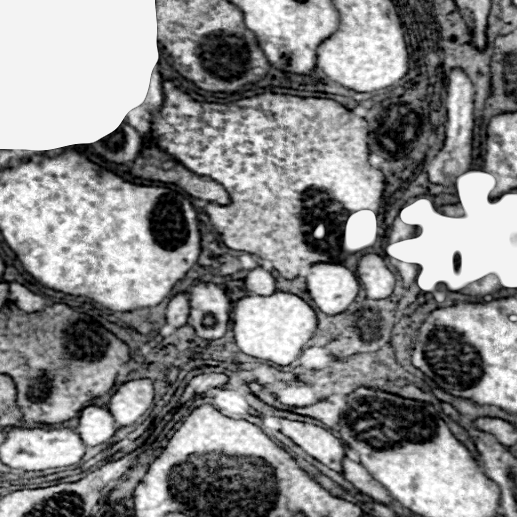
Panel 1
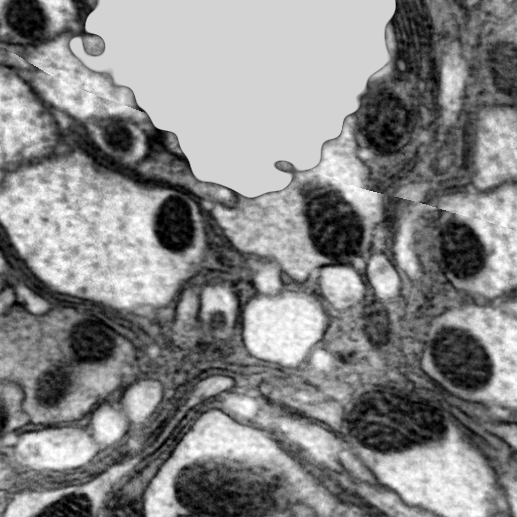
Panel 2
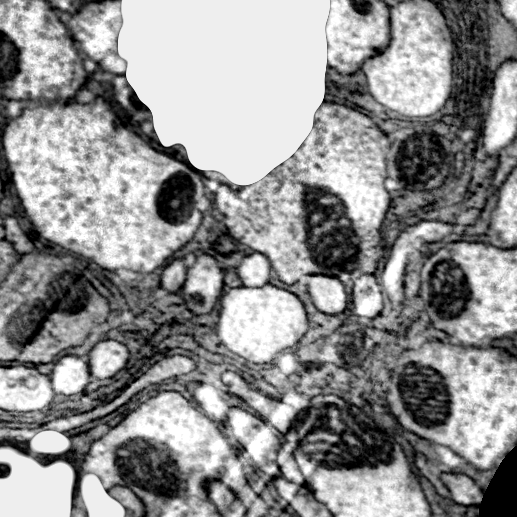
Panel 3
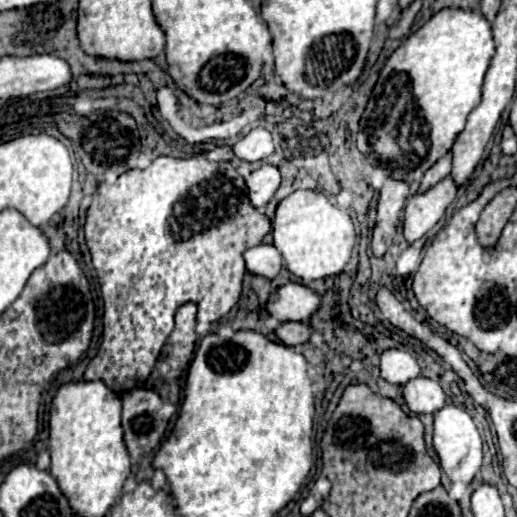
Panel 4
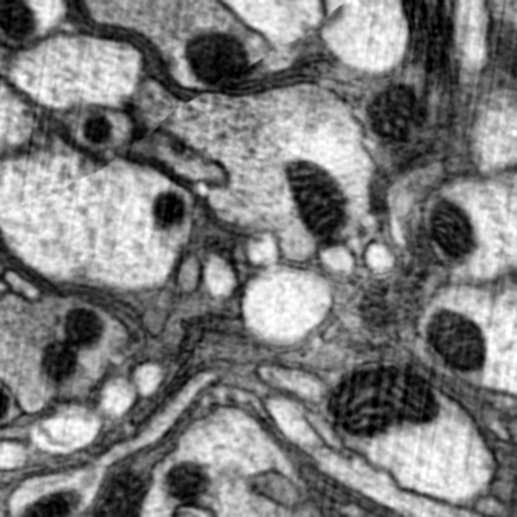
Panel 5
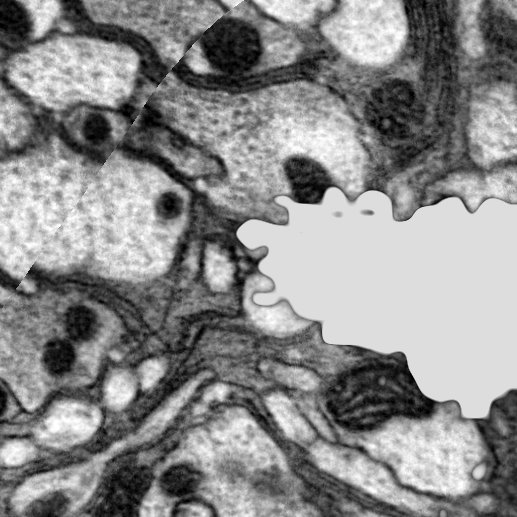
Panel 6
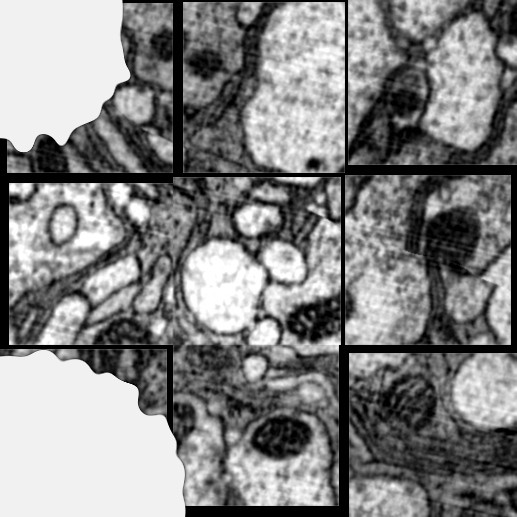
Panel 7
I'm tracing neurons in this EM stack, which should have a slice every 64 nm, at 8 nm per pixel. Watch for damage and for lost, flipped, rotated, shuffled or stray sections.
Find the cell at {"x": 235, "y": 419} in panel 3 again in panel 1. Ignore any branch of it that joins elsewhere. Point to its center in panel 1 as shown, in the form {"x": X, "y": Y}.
{"x": 315, "y": 441}

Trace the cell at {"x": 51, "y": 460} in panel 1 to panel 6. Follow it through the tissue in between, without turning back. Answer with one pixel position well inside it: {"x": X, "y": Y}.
{"x": 68, "y": 422}

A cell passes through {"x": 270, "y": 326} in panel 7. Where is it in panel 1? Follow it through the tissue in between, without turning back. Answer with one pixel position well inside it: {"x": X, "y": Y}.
{"x": 332, "y": 287}

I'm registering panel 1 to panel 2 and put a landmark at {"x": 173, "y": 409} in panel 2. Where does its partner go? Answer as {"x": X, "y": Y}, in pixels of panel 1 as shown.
{"x": 164, "y": 405}

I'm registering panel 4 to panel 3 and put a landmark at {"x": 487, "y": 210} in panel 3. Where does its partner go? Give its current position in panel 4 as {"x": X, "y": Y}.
{"x": 138, "y": 59}

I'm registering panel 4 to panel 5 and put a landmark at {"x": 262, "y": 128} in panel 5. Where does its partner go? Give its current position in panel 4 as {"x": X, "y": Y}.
{"x": 134, "y": 274}

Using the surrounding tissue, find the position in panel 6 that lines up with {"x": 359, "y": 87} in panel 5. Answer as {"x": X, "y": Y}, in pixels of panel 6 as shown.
{"x": 359, "y": 84}

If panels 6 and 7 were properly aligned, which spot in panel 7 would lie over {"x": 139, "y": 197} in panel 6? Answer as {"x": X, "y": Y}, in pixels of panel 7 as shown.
{"x": 323, "y": 134}

